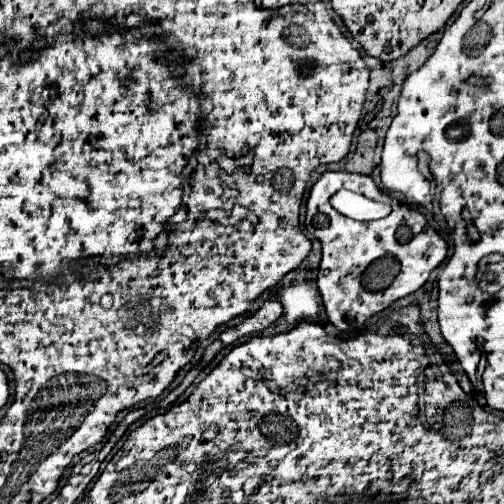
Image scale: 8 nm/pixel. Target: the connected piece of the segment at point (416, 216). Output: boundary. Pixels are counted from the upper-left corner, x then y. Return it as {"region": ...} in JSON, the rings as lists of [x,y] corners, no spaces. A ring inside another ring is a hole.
{"region":[[[325,172],[315,186],[311,188],[319,204],[311,206],[309,212],[323,212],[329,216],[329,226],[315,230],[315,236],[323,244],[323,260],[319,268],[317,286],[325,304],[329,322],[341,330],[341,322],[353,318],[357,324],[363,324],[373,314],[379,314],[395,300],[419,290],[433,268],[437,268],[447,256],[447,242],[429,226],[427,218],[389,194],[381,192],[371,176],[351,174],[351,172]],[[339,188],[359,192],[371,200],[387,200],[393,204],[393,212],[383,220],[373,222],[355,222],[341,216],[325,198],[335,194]],[[383,256],[391,260],[381,260]]]}

